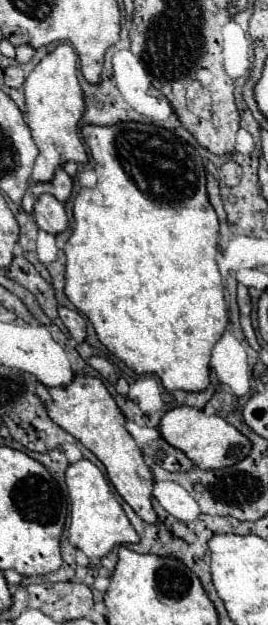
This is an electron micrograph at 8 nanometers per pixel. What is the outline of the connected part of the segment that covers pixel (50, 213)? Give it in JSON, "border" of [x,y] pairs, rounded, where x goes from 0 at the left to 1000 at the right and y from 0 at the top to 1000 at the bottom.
{"border":[[[160,309],[138,318],[138,325],[131,325],[131,344],[123,347],[131,347],[146,366],[160,366],[160,370],[175,370],[190,376],[213,376],[213,373],[243,370],[250,360],[257,360],[257,350],[250,350],[235,325],[213,322],[183,309]]]}

